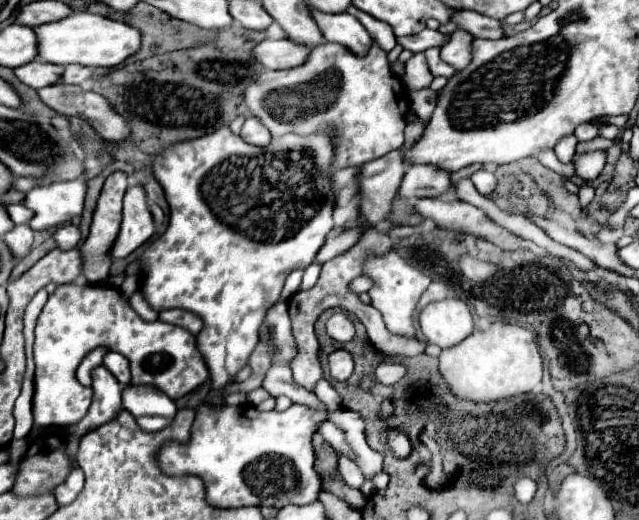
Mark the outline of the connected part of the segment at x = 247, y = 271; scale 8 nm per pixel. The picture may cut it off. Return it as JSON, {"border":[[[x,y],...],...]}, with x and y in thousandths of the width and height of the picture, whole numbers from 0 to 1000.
{"border":[[[344,246],[335,258],[272,277],[241,304],[241,338],[260,369],[266,423],[260,446],[219,492],[228,515],[219,558],[247,600],[288,592],[319,615],[319,631],[310,642],[310,669],[322,688],[332,727],[332,750],[322,773],[332,785],[354,777],[347,765],[351,746],[369,735],[369,719],[388,700],[404,662],[410,608],[438,577],[444,535],[457,519],[479,519],[523,438],[516,381],[501,377],[491,354],[491,342],[516,338],[516,296],[520,273],[501,258],[448,258],[404,285],[385,277],[360,246]]]}

